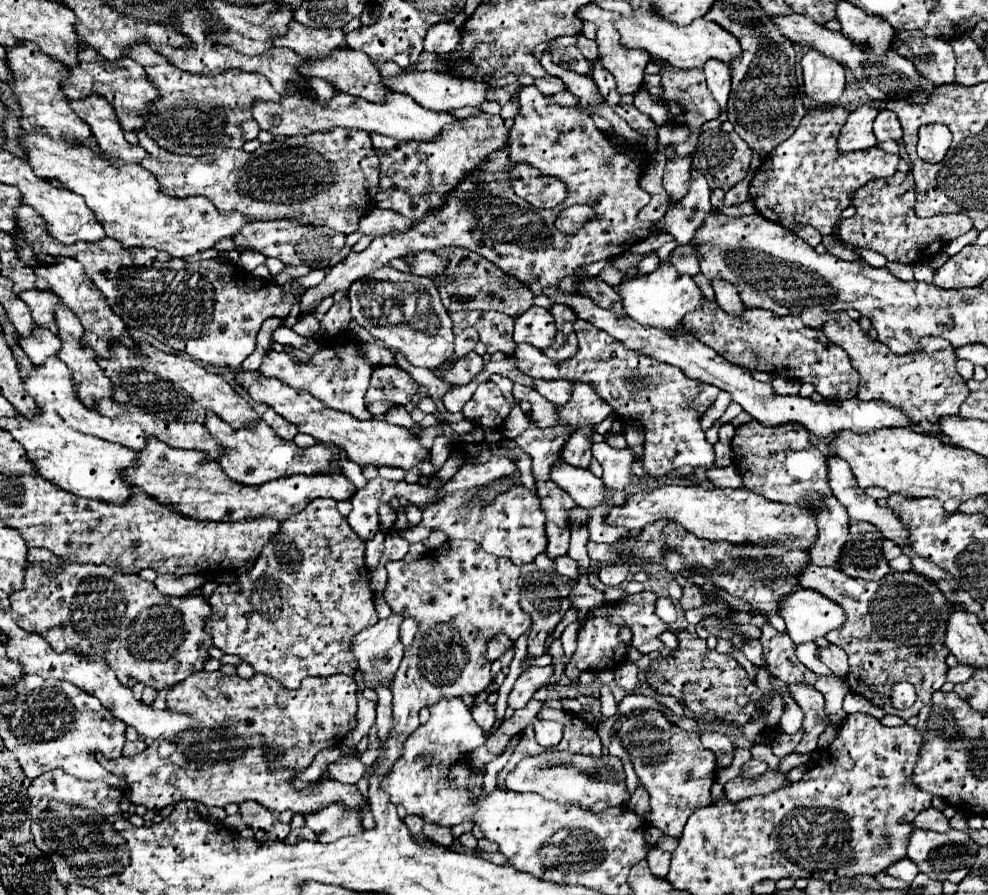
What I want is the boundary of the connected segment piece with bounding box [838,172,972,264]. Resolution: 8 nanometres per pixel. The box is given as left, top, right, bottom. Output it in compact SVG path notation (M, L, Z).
M896 172L890 178L870 180L860 186L852 198L850 206L856 208L852 218L840 222L840 240L846 246L860 246L874 250L890 262L916 264L936 252L940 252L948 242L966 234L972 224L968 216L942 216L942 218L918 218L914 214L914 178L912 172Z

